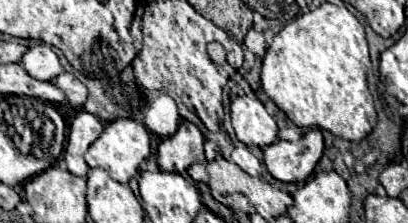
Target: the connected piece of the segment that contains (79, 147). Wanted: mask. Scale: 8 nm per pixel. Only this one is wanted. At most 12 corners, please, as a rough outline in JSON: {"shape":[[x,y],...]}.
{"shape":[[85,110],[71,124],[65,164],[87,176],[83,156],[101,136],[103,122]]}

